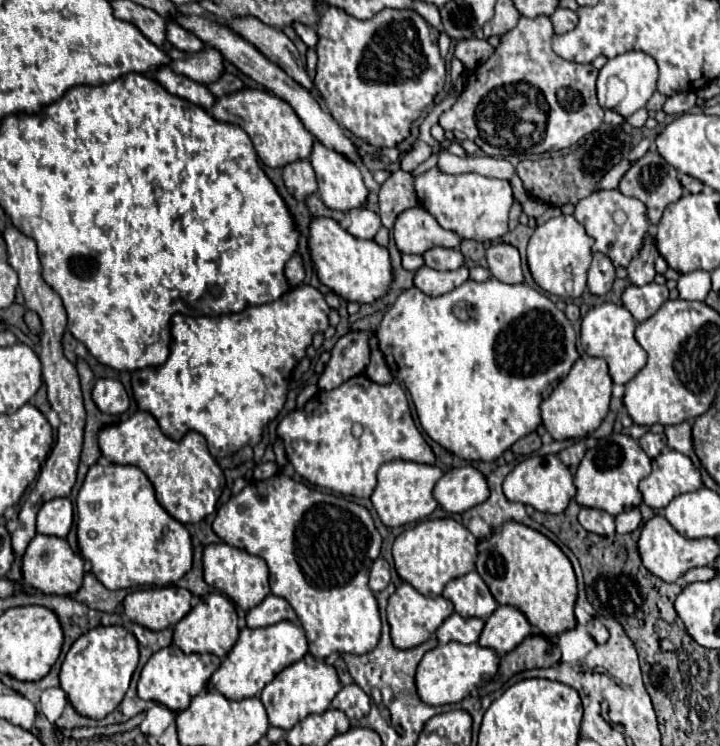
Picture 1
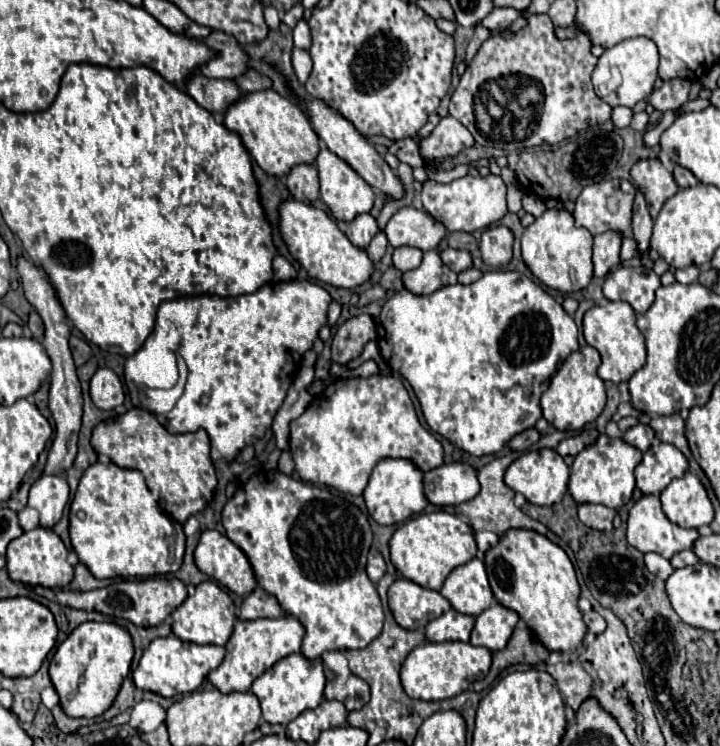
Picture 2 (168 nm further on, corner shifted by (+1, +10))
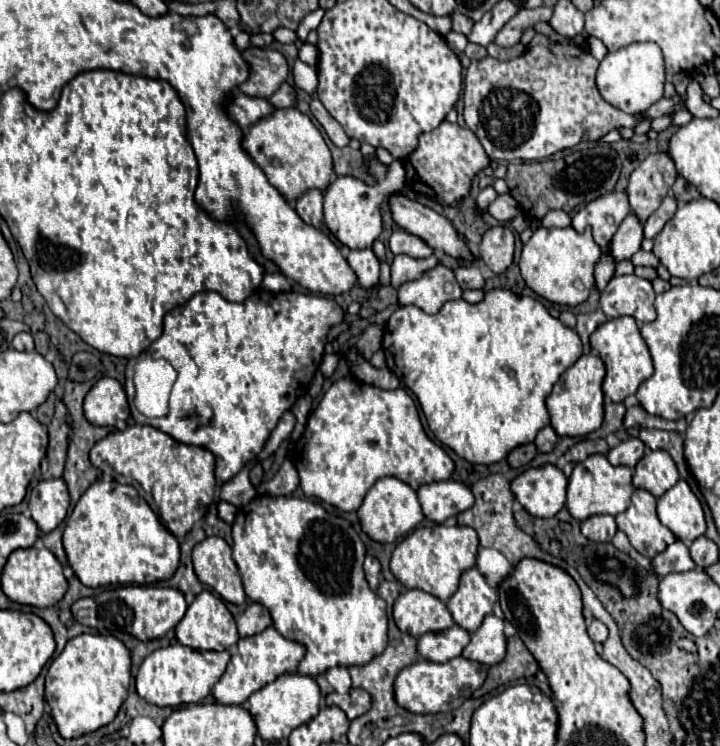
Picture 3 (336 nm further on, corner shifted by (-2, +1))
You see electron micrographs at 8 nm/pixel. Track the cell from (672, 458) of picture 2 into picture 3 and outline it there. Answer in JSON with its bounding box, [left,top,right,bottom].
[633,450,679,496]

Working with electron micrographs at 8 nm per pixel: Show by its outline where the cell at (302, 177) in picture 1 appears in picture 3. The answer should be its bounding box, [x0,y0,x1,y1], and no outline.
[295,188,323,228]

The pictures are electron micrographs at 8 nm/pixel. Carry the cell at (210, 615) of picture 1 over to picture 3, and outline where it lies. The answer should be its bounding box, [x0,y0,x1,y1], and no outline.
[175,590,239,652]

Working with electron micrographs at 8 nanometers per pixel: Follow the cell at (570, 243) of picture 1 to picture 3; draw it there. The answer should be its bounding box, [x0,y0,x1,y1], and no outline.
[519,228,601,306]

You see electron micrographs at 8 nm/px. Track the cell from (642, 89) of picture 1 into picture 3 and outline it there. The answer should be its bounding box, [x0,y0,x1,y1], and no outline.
[597,42,665,114]

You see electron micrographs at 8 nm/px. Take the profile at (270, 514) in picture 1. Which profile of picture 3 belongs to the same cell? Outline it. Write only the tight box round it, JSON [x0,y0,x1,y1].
[233,494,387,676]

